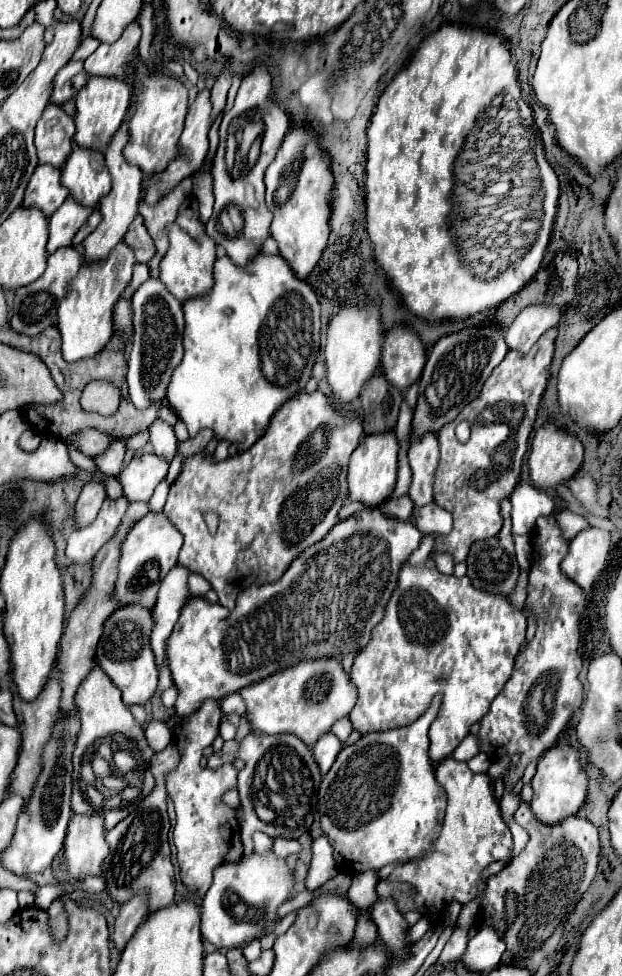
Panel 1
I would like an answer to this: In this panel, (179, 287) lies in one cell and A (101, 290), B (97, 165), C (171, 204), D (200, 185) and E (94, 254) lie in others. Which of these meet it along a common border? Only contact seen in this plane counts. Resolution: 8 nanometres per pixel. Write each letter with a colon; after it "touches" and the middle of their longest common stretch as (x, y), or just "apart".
A: apart
B: apart
C: touches (170, 223)
D: touches (198, 209)
E: apart

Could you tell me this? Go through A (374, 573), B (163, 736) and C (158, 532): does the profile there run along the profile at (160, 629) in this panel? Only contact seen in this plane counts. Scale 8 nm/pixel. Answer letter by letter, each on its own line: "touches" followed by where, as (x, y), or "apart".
A: touches (174, 626)
B: apart
C: touches (160, 586)

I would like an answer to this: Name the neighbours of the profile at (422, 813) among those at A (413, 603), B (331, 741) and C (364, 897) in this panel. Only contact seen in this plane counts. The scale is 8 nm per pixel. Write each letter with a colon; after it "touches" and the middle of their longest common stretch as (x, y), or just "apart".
A: touches (413, 721)
B: touches (333, 762)
C: touches (365, 870)

